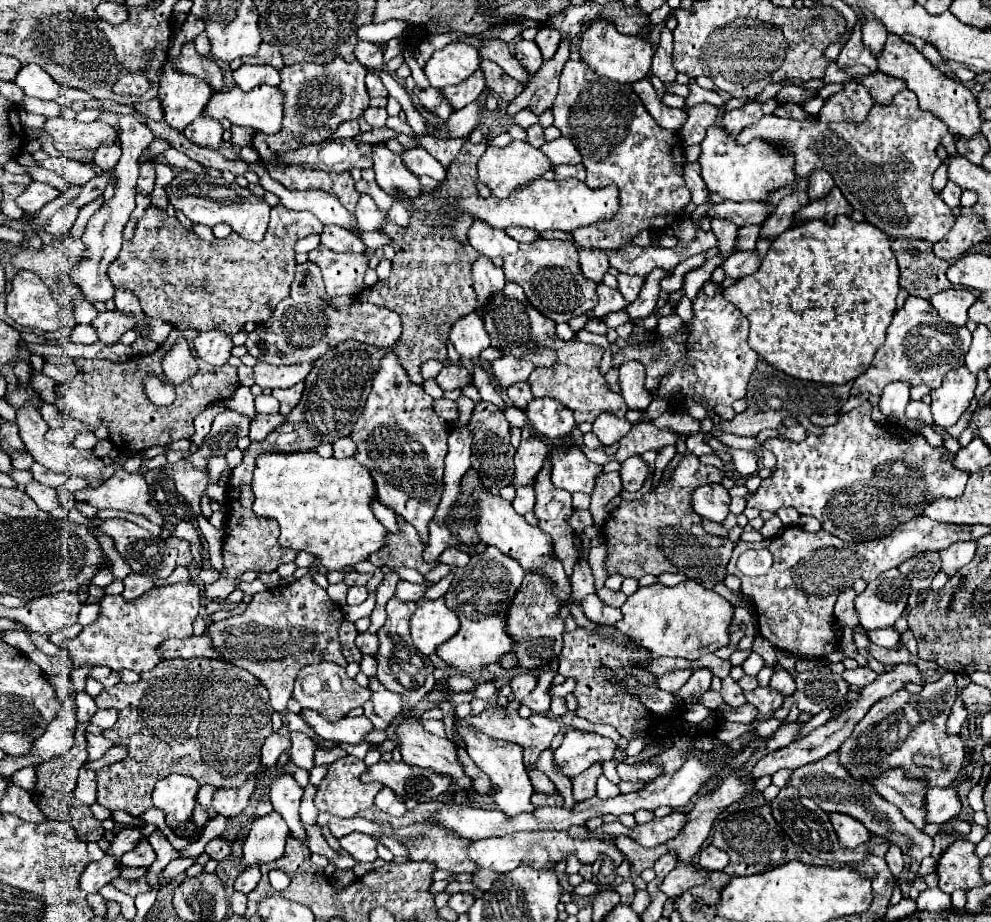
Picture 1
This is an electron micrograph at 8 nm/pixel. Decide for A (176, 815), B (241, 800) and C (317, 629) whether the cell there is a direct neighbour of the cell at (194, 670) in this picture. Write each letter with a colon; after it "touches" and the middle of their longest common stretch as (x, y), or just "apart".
A: touches (167, 776)
B: touches (240, 785)
C: touches (254, 676)

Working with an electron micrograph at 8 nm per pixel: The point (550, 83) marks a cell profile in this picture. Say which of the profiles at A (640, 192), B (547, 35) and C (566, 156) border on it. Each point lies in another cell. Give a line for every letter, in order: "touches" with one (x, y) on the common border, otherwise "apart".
A: touches (558, 83)
B: touches (555, 52)
C: apart

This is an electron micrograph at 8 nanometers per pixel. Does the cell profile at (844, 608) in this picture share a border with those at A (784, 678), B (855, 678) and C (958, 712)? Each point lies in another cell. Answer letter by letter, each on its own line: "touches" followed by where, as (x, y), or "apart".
A: apart
B: apart
C: apart

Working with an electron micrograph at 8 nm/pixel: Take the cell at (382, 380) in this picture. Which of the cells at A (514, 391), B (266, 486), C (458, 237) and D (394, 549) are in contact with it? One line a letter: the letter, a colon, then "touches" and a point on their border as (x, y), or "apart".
A: apart
B: touches (370, 475)
C: touches (404, 368)
D: touches (414, 528)

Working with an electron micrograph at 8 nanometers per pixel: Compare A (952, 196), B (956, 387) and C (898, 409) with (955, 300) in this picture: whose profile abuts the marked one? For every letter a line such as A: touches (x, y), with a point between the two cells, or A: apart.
A: apart
B: apart
C: apart

